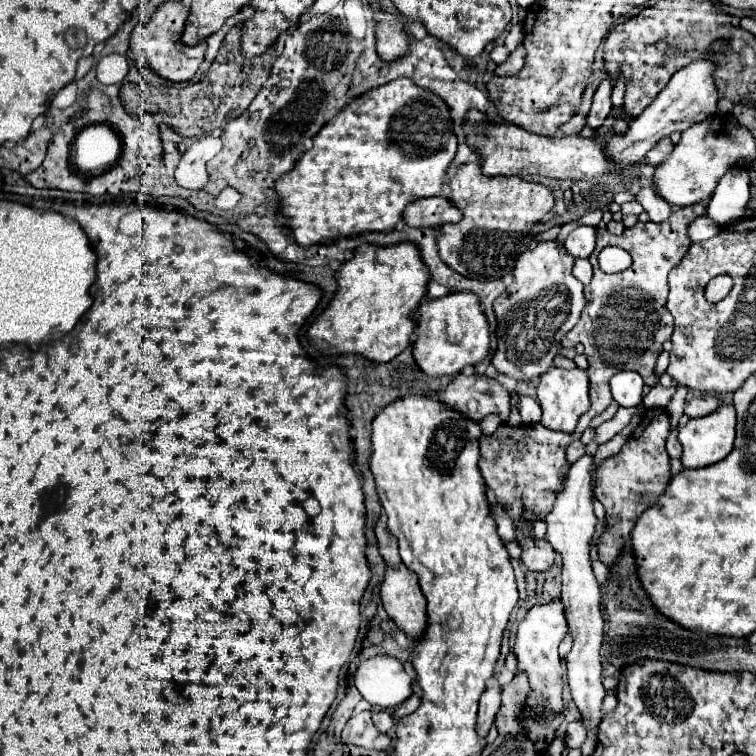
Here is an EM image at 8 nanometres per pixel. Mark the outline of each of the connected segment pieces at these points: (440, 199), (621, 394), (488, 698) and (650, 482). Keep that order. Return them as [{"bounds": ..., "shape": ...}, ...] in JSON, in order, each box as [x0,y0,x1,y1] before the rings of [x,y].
[{"bounds":[404,196,462,226],"shape":[[[434,196],[426,200],[416,200],[406,208],[404,220],[408,226],[442,226],[446,222],[458,222],[462,218],[462,210],[458,210],[452,200],[444,196]]]},{"bounds":[610,370,644,406],"shape":[[[624,370],[618,372],[612,380],[610,380],[610,388],[612,388],[612,396],[620,406],[636,406],[642,400],[642,388],[644,388],[644,380],[638,372],[632,370]]]},{"bounds":[476,688,500,738],"shape":[[[488,688],[480,698],[480,710],[476,720],[476,734],[480,738],[486,738],[490,726],[494,724],[494,716],[500,708],[500,688]]]},{"bounds":[596,408,670,566],"shape":[[[664,408],[646,410],[622,450],[616,456],[606,458],[596,470],[596,498],[606,508],[606,532],[598,538],[598,552],[602,564],[606,566],[614,566],[618,562],[626,538],[630,538],[636,526],[636,520],[660,498],[670,482],[670,458],[666,452],[668,434],[668,412]]]}]

